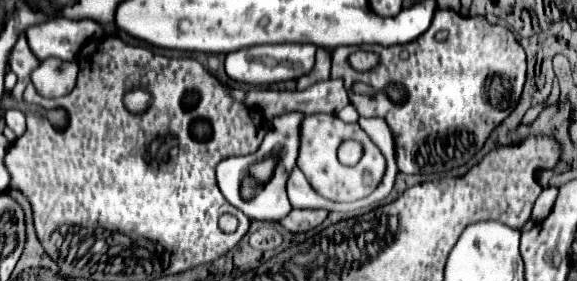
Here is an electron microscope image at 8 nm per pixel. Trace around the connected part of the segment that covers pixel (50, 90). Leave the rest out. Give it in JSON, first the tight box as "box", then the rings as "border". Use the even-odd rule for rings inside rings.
{"box":[31,58,77,98],"border":[[[59,58],[43,60],[37,70],[31,74],[31,82],[35,84],[35,90],[45,98],[59,98],[73,90],[75,78],[77,78],[77,64],[75,62],[63,62]]]}

